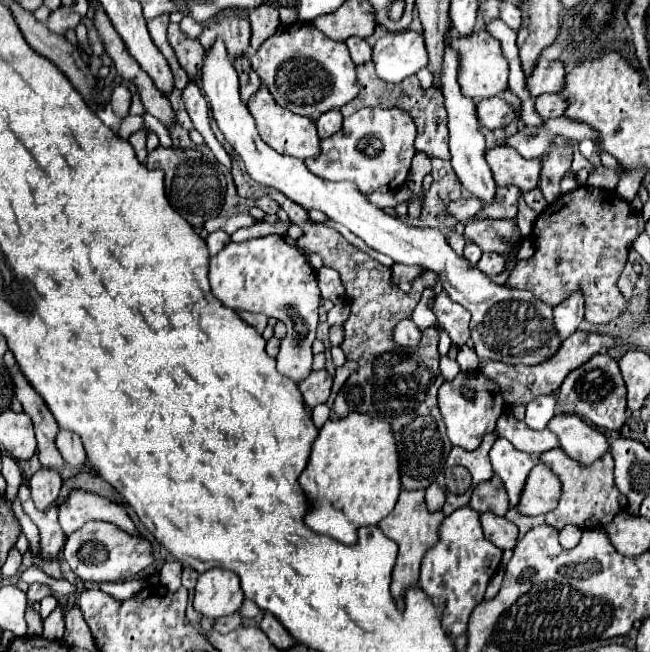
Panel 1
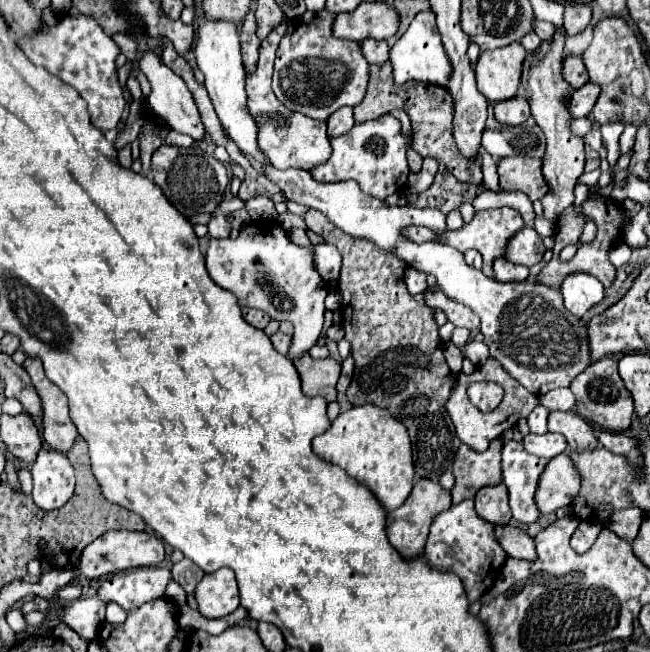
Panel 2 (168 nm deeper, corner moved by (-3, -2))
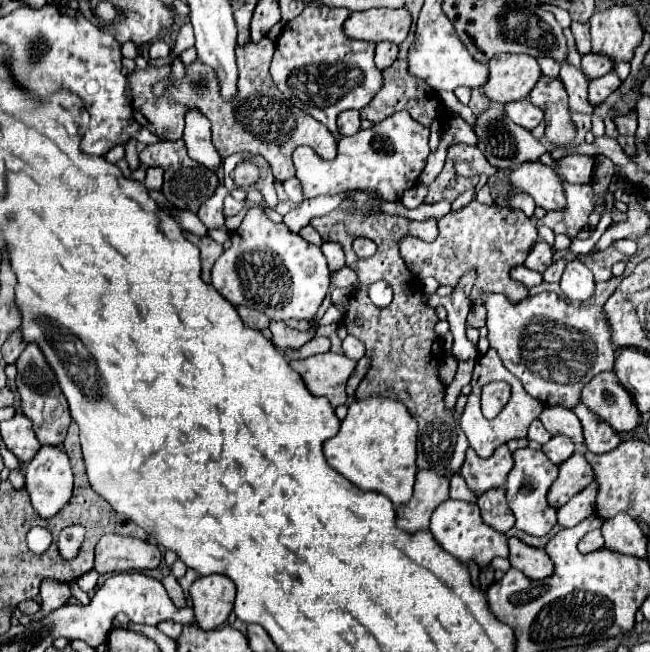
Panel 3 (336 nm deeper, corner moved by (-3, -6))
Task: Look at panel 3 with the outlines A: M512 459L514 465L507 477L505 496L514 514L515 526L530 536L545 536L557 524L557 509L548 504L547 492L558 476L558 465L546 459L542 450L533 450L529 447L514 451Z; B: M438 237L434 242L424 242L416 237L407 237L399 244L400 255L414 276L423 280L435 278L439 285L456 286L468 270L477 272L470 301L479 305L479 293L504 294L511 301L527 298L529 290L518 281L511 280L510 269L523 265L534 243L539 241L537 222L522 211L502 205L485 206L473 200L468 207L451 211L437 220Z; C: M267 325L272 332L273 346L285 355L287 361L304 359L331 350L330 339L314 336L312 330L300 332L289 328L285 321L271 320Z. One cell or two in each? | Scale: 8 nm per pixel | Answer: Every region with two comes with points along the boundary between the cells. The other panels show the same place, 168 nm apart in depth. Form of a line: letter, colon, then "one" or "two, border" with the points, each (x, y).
A: one
B: one
C: two, border (313, 336), (296, 350), (290, 350), (286, 355)

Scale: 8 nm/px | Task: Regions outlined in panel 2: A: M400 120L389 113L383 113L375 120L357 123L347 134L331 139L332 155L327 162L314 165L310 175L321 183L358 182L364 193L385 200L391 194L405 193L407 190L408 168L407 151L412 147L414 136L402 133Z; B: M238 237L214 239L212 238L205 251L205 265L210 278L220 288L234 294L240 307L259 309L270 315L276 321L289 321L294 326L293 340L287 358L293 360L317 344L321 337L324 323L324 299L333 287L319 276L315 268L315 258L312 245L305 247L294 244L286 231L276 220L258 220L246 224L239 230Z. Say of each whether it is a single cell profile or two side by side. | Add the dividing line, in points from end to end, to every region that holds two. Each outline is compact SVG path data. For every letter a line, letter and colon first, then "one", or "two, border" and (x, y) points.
A: one
B: one

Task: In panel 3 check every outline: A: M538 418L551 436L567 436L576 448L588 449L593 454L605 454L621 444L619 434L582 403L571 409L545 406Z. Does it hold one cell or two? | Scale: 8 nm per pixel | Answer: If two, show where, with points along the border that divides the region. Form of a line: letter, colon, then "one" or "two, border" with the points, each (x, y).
A: two, border (571, 409), (581, 424), (584, 447)

